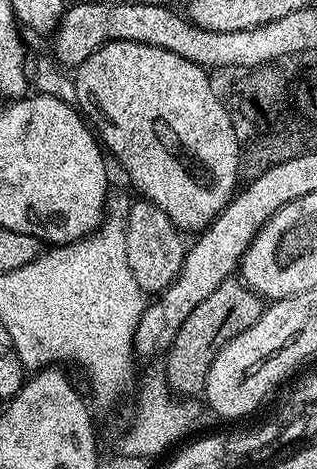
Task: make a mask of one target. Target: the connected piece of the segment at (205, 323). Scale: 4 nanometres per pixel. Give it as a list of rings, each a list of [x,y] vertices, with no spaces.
[[[228,280],[221,283],[210,296],[205,296],[205,300],[201,300],[201,304],[197,304],[197,308],[193,308],[193,312],[189,312],[185,324],[177,328],[177,336],[165,351],[165,381],[168,387],[179,396],[198,395],[203,389],[217,352],[221,352],[221,348],[225,348],[225,344],[233,340],[233,336],[245,332],[245,328],[255,324],[263,315],[264,309],[264,299],[243,285],[242,281]]]

